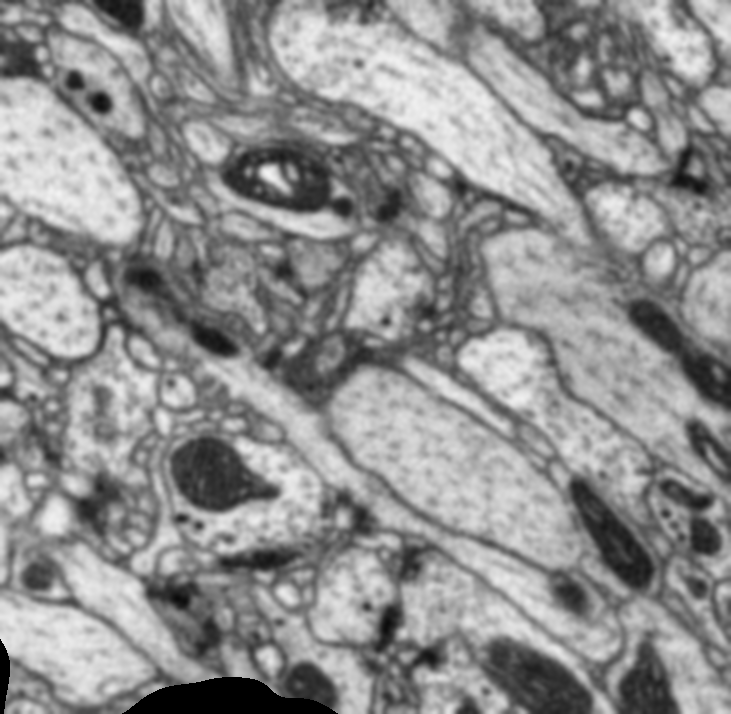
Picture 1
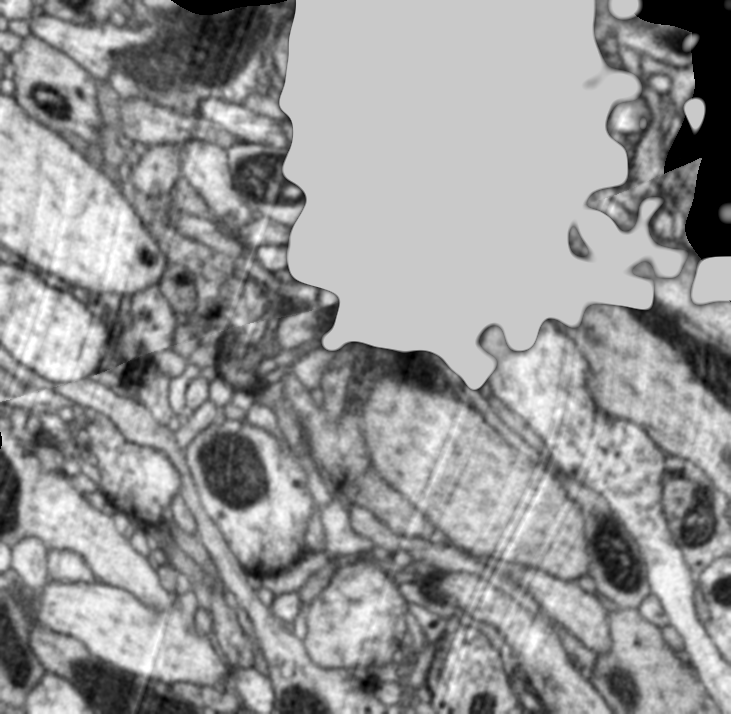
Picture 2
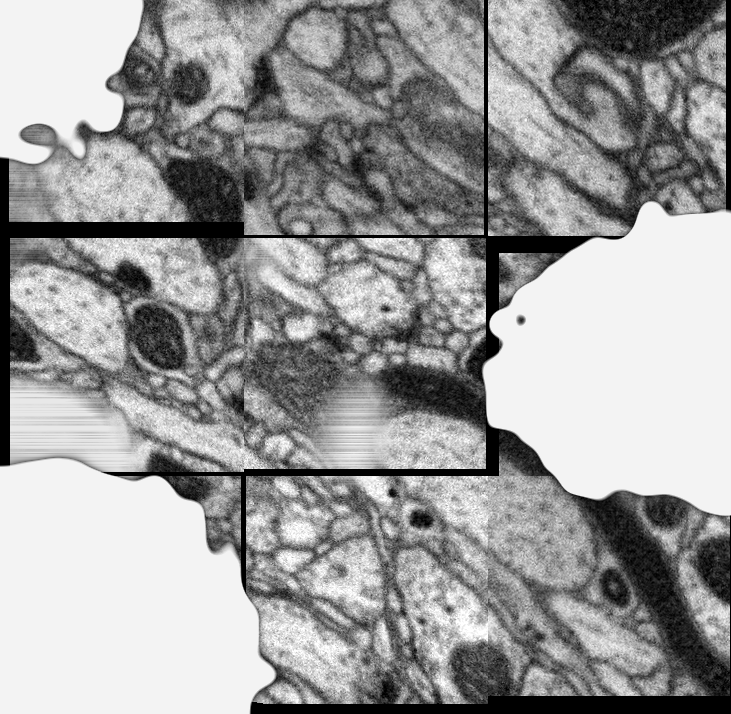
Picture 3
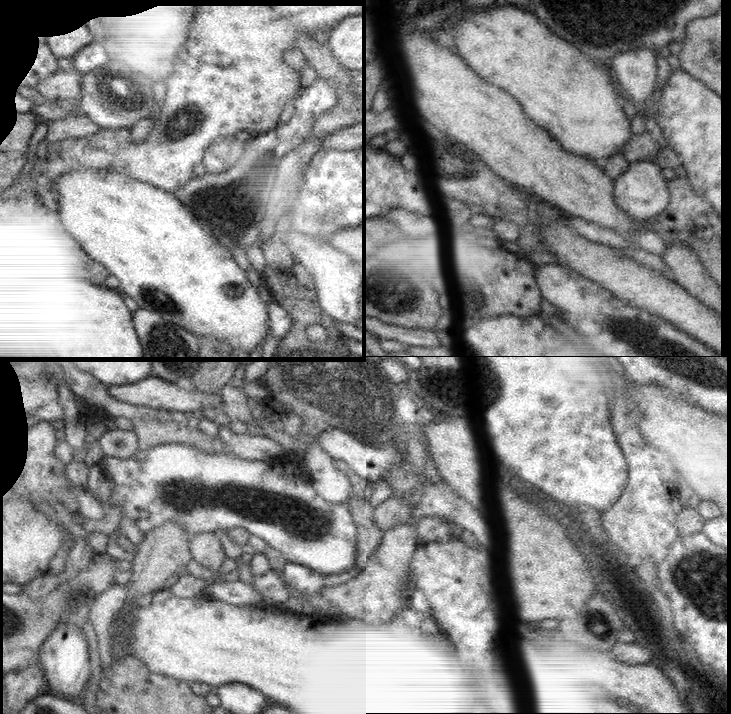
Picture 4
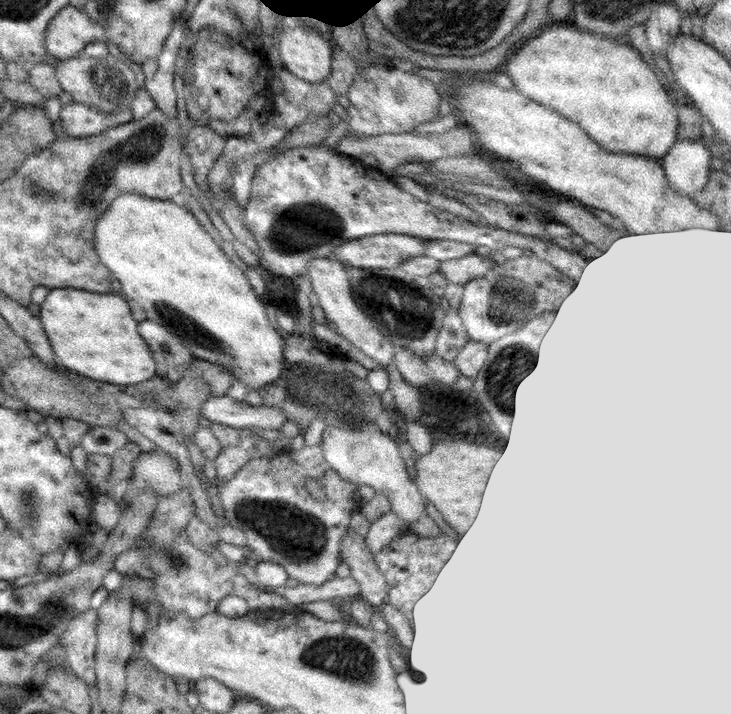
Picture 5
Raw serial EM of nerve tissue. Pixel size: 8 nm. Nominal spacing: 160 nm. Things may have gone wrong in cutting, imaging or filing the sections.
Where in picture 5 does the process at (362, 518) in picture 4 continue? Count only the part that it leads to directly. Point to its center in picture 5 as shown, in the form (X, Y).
(352, 550)

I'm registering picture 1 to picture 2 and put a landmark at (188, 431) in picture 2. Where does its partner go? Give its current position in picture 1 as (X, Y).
(173, 443)

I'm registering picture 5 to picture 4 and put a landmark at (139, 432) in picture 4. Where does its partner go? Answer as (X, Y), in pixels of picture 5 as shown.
(127, 428)

